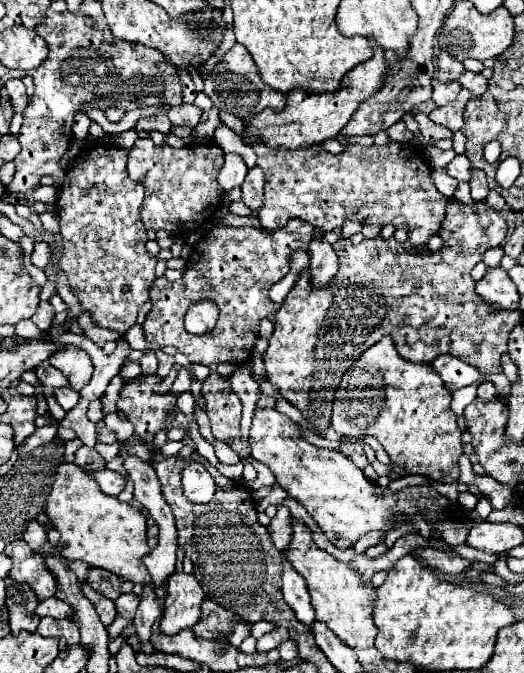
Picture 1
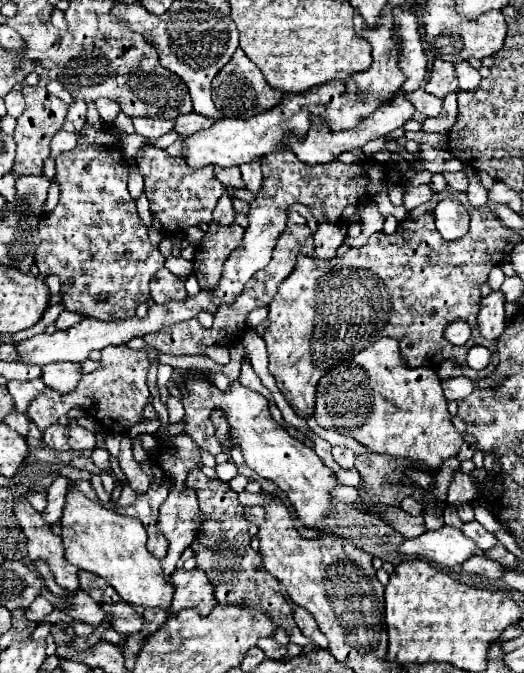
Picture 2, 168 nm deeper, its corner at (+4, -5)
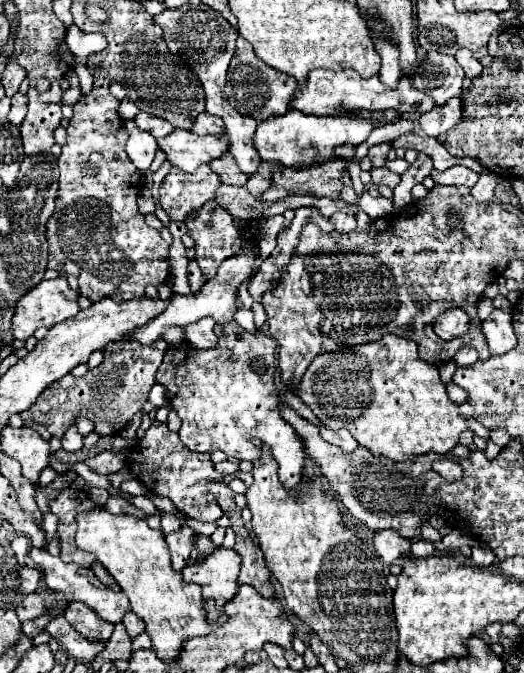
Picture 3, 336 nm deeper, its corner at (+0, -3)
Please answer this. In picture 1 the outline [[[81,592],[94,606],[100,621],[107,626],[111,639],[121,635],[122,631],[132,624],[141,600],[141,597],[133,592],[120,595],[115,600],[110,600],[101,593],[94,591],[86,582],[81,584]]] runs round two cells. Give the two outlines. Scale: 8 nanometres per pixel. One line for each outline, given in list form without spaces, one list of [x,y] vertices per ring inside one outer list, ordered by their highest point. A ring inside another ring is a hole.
[[[86,582],[81,584],[81,592],[94,606],[98,618],[105,626],[111,626],[116,619],[117,611],[114,600],[110,600],[101,593],[97,593]]]
[[[133,592],[120,595],[114,600],[117,611],[116,619],[114,619],[111,626],[107,626],[111,639],[121,635],[122,631],[132,624],[140,600],[141,597]]]

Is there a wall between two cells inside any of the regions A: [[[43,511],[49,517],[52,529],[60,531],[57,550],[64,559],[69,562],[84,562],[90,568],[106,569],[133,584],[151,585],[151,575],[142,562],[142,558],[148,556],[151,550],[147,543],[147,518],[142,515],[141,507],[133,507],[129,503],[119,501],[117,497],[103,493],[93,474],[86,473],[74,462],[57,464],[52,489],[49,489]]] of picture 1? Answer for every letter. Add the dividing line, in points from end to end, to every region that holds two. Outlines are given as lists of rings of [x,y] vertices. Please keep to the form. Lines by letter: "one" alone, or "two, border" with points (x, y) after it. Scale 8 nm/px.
A: one

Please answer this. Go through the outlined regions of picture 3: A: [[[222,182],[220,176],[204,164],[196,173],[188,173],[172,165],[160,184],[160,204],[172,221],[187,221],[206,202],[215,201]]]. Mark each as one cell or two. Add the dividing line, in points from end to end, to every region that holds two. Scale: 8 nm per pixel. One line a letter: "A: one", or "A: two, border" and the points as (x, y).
A: one

